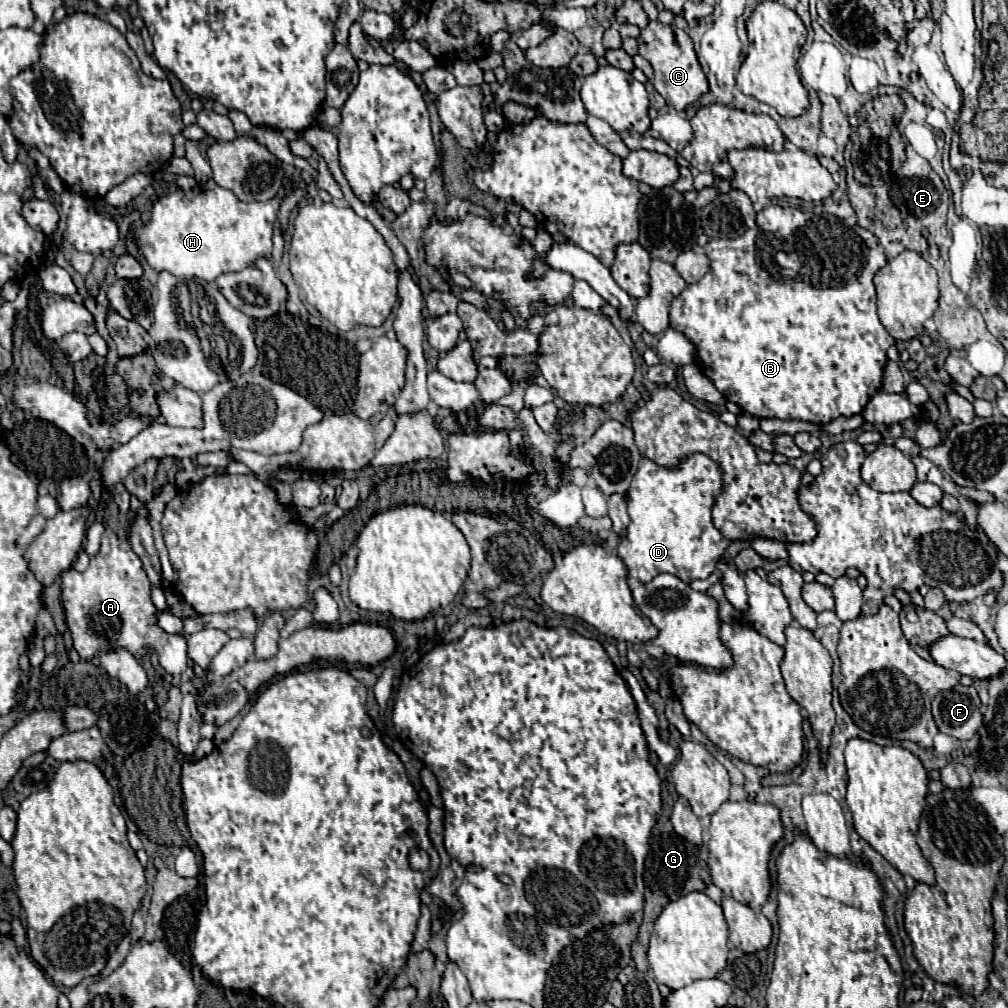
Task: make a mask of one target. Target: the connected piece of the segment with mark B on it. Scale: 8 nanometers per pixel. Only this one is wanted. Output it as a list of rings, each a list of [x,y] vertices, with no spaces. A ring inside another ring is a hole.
[[[770,205],[764,211],[758,213],[756,227],[746,231],[742,237],[736,239],[712,239],[704,247],[708,259],[710,259],[710,271],[694,285],[688,285],[674,301],[670,303],[670,327],[678,329],[698,349],[698,365],[704,371],[704,375],[716,385],[716,389],[732,403],[736,403],[742,411],[764,419],[764,417],[776,417],[776,419],[800,419],[808,423],[828,423],[840,415],[858,415],[870,401],[874,393],[880,391],[882,387],[882,375],[886,367],[886,351],[890,345],[894,345],[894,337],[886,333],[884,325],[878,319],[876,313],[876,291],[872,277],[874,273],[886,265],[886,255],[884,247],[880,245],[878,237],[858,225],[850,227],[842,219],[834,215],[814,215],[814,213],[802,213],[792,207],[780,207],[780,205]]]

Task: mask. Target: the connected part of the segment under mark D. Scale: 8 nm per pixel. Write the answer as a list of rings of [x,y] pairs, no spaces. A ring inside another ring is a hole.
[[[702,453],[688,457],[684,465],[676,469],[662,469],[660,465],[644,457],[626,493],[628,515],[632,521],[626,529],[626,535],[618,543],[618,557],[626,563],[630,577],[648,583],[660,573],[672,573],[680,577],[684,583],[690,583],[694,579],[706,579],[710,573],[714,573],[716,559],[724,555],[726,545],[730,543],[726,537],[722,537],[722,533],[718,533],[710,515],[716,495],[720,493],[720,487],[722,487],[722,471],[718,469],[718,463],[714,463],[710,457]]]

